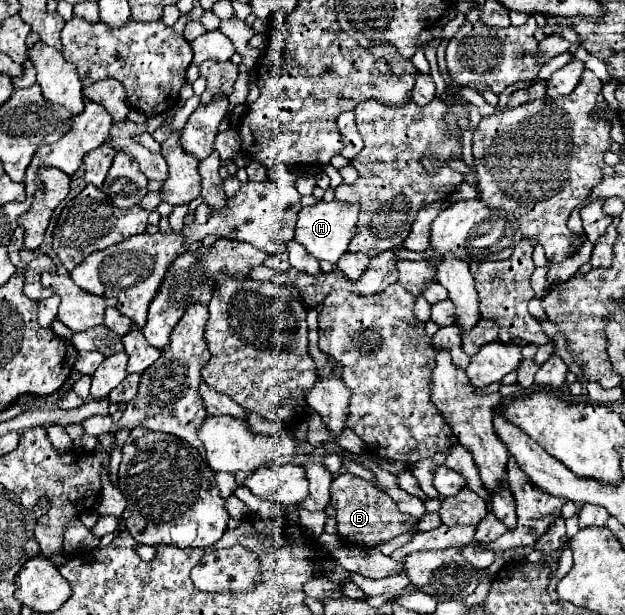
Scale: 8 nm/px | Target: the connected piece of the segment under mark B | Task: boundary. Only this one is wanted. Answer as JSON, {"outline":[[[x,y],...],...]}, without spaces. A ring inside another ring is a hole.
{"outline":[[[345,472],[333,480],[331,502],[335,508],[339,536],[347,538],[349,542],[353,542],[357,546],[365,546],[365,548],[375,548],[383,542],[389,542],[395,536],[409,532],[419,522],[417,518],[403,514],[387,492],[379,490],[373,482],[363,480],[355,474],[349,474],[349,472]]]}

